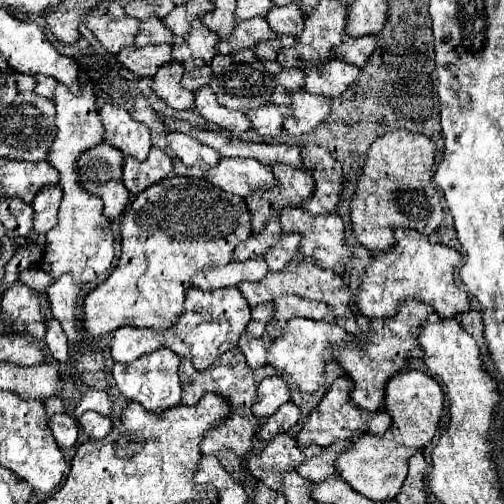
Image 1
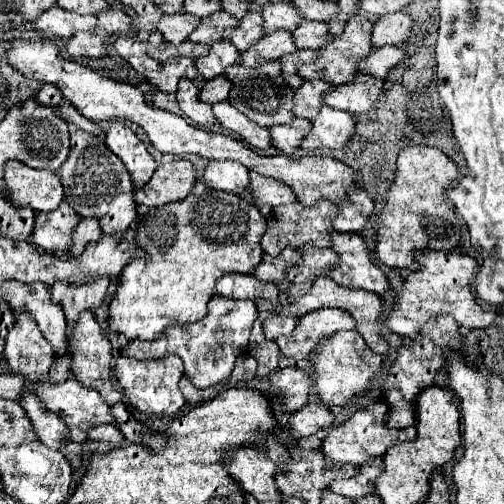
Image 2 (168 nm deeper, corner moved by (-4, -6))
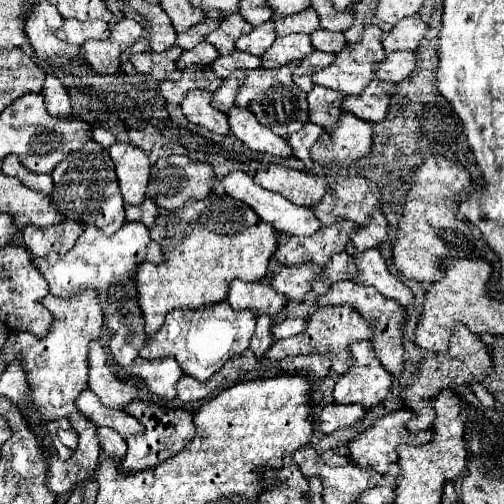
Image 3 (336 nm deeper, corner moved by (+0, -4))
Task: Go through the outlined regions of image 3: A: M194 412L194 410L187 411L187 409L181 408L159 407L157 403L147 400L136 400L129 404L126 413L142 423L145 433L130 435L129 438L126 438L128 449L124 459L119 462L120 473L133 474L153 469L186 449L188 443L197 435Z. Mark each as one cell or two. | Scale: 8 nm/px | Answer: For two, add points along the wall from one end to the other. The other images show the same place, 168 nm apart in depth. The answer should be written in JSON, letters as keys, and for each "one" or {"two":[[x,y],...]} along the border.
{"A":"one"}

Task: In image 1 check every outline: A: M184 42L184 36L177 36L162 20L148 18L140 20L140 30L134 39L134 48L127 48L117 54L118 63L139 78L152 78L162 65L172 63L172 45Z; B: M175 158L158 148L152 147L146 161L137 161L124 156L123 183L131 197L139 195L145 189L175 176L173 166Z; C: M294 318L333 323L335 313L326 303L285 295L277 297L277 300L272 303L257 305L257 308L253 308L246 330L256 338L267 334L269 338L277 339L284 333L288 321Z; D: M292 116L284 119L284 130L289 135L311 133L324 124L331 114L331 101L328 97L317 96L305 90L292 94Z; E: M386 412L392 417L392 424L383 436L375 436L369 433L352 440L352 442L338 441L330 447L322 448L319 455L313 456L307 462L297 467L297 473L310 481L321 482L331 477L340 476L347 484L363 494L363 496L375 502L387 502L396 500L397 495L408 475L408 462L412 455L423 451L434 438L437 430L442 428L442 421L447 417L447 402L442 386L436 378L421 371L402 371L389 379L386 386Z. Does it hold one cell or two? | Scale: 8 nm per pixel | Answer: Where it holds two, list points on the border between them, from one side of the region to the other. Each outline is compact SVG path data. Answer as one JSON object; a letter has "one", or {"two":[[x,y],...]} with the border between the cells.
{"A":{"two":[[171,45],[168,43],[149,43],[134,48]]},"B":"one","C":{"two":[[272,302],[274,314],[265,326],[266,333]]},"D":"one","E":{"two":[[351,442],[350,447],[337,458],[335,467],[338,475]]}}

